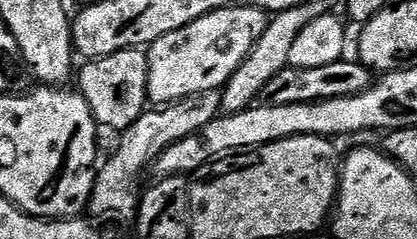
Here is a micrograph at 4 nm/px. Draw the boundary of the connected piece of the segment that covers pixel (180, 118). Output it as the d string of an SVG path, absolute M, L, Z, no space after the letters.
M211 89L205 93L175 101L173 105L149 108L130 128L123 130L119 134L120 146L113 151L112 158L105 165L103 162L99 166L96 182L92 188L92 198L88 201L87 212L93 213L91 216L97 222L135 222L136 208L140 205L142 189L140 176L143 175L144 168L147 165L149 168L156 158L161 157L166 151L166 147L178 143L178 139L186 139L186 135L206 127L206 123L221 116L220 94L221 90Z

